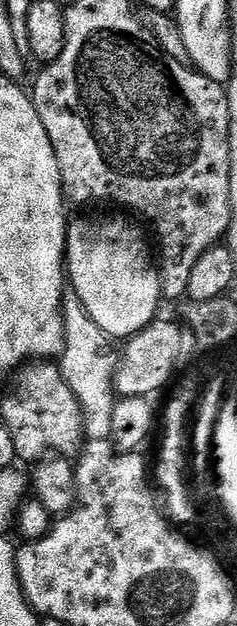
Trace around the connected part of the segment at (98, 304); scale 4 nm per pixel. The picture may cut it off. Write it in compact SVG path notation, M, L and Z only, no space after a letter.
M116 216L113 220L96 220L93 224L69 227L66 272L69 277L80 276L80 288L84 293L79 293L78 299L89 318L109 338L131 338L157 319L156 311L160 308L160 272L152 261L152 252L144 241L143 230L131 224L126 217Z

